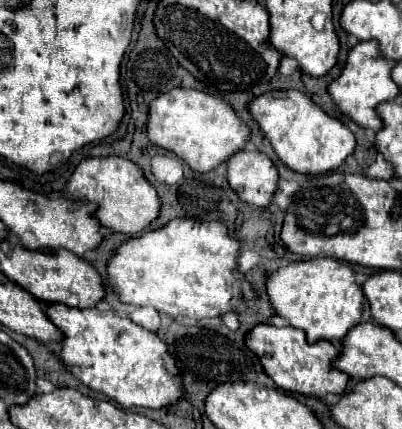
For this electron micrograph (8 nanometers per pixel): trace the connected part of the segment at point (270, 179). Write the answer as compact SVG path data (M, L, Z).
M242 149L226 163L230 187L238 197L256 207L268 207L278 189L278 171L260 151Z

